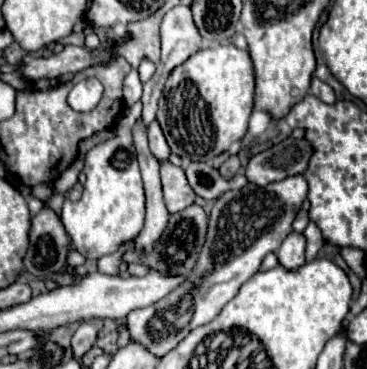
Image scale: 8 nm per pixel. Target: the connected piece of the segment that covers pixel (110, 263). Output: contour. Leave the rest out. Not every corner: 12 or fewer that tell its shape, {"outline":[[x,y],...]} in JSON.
{"outline":[[124,242],[116,252],[98,260],[98,270],[118,274],[122,254],[134,248]]}

